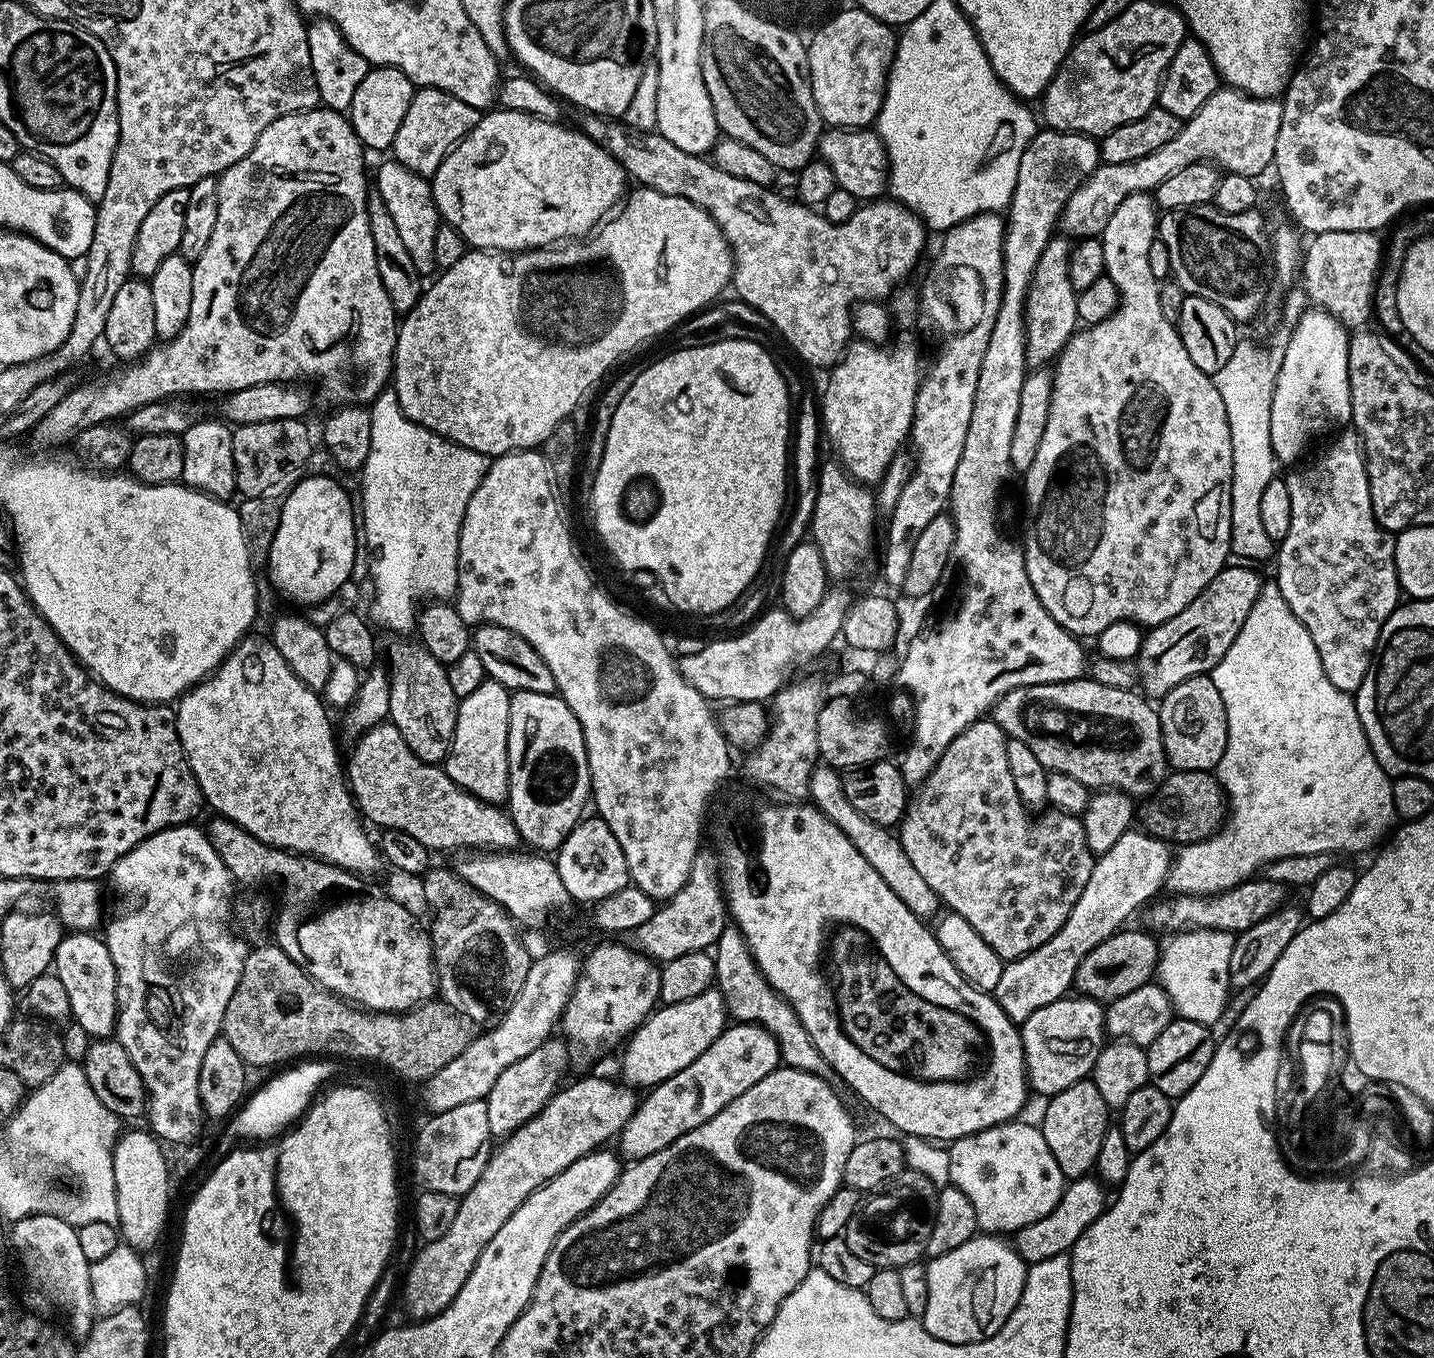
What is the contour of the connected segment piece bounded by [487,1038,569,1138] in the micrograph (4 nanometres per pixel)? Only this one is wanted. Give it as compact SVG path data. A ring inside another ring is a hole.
M549 1039L538 1050L526 1054L526 1058L514 1062L514 1066L506 1066L506 1070L502 1070L498 1077L498 1082L494 1082L494 1090L490 1090L487 1098L493 1137L503 1138L530 1118L534 1118L534 1114L541 1112L546 1102L550 1102L552 1095L561 1087L560 1079L564 1076L564 1065L568 1062L569 1053L565 1045L557 1040Z

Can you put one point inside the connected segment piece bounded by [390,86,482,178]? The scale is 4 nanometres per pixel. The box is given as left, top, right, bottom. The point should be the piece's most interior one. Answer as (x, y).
(436, 121)

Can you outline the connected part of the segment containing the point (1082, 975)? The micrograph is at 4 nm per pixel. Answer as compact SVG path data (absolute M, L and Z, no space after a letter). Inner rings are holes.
M1121 930L1116 932L1106 942L1094 946L1082 962L1078 962L1074 988L1079 995L1089 996L1092 1000L1111 1002L1118 998L1126 998L1138 986L1146 986L1153 983L1156 974L1156 963L1160 961L1161 945L1151 931L1127 932Z

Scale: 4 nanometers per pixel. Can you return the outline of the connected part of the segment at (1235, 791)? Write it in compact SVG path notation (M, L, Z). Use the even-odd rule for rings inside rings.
M1264 582L1260 585L1260 593L1250 606L1250 614L1246 614L1246 622L1242 622L1242 630L1238 630L1238 638L1230 642L1230 650L1214 666L1210 673L1214 686L1218 686L1218 694L1222 694L1222 702L1226 706L1226 722L1228 737L1226 750L1214 769L1214 775L1219 780L1226 793L1230 811L1227 813L1223 828L1210 838L1200 840L1196 844L1186 844L1175 853L1171 868L1168 869L1167 887L1173 893L1191 892L1193 894L1211 894L1225 892L1228 888L1238 886L1244 880L1253 879L1256 872L1278 858L1290 858L1294 854L1322 854L1331 852L1339 854L1345 848L1348 852L1364 852L1367 848L1375 849L1393 831L1394 798L1392 797L1392 780L1376 760L1374 750L1364 733L1362 722L1358 718L1355 699L1349 693L1338 690L1330 678L1326 678L1326 670L1322 670L1322 658L1318 658L1318 650L1306 626L1298 622L1294 610L1286 606L1286 598L1282 598L1282 590L1274 582Z

